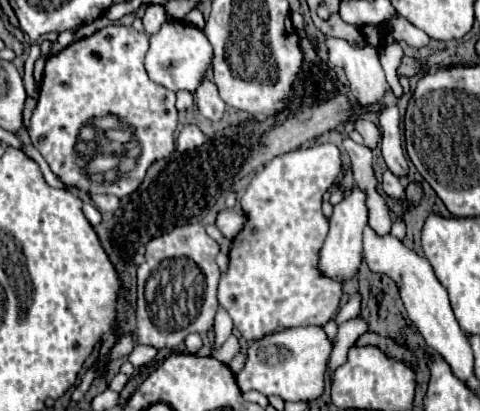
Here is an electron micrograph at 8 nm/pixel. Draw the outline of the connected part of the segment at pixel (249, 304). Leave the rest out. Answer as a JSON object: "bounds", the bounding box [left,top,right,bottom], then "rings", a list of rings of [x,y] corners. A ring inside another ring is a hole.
{"bounds":[218,143,344,341],"rings":[[[324,143],[278,155],[252,177],[246,193],[240,199],[246,223],[232,241],[228,269],[222,273],[218,285],[218,303],[228,311],[234,327],[244,339],[256,341],[274,331],[300,325],[326,325],[338,313],[340,297],[344,293],[342,281],[324,275],[318,263],[320,249],[328,233],[328,219],[324,217],[320,203],[322,195],[330,189],[330,185],[336,183],[340,171],[342,161],[338,147]]]}

